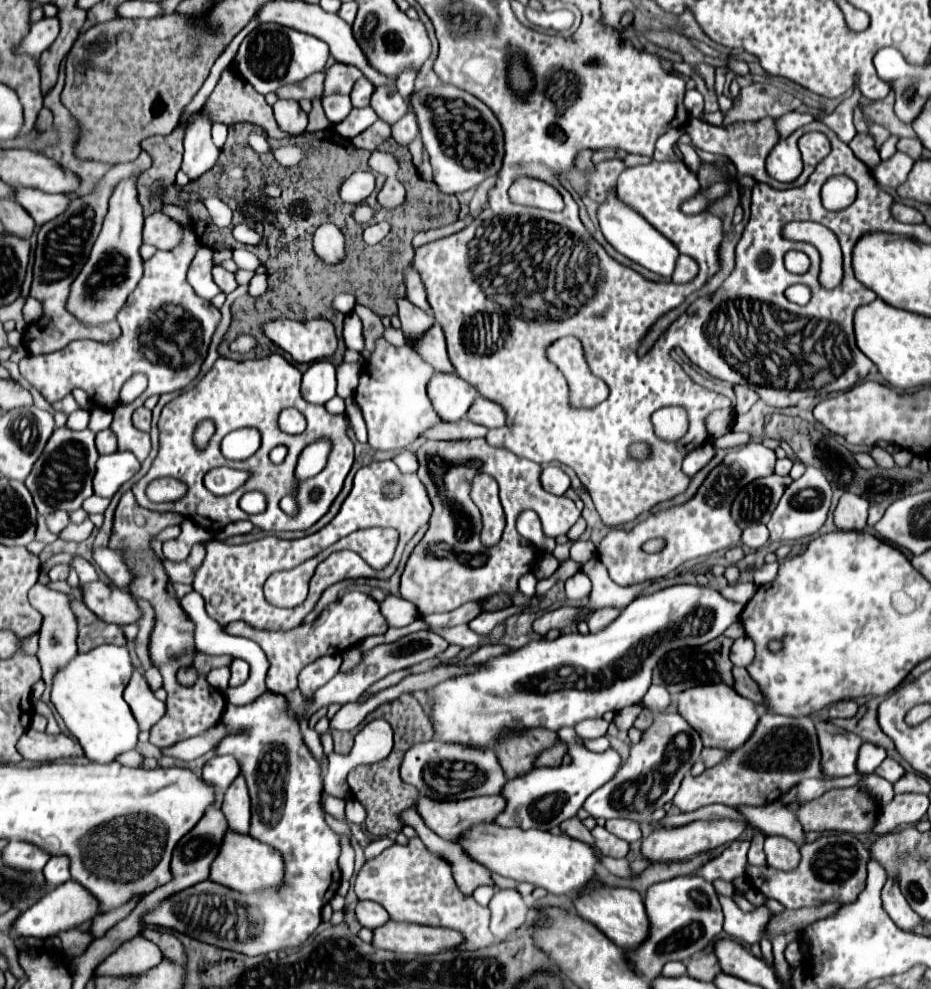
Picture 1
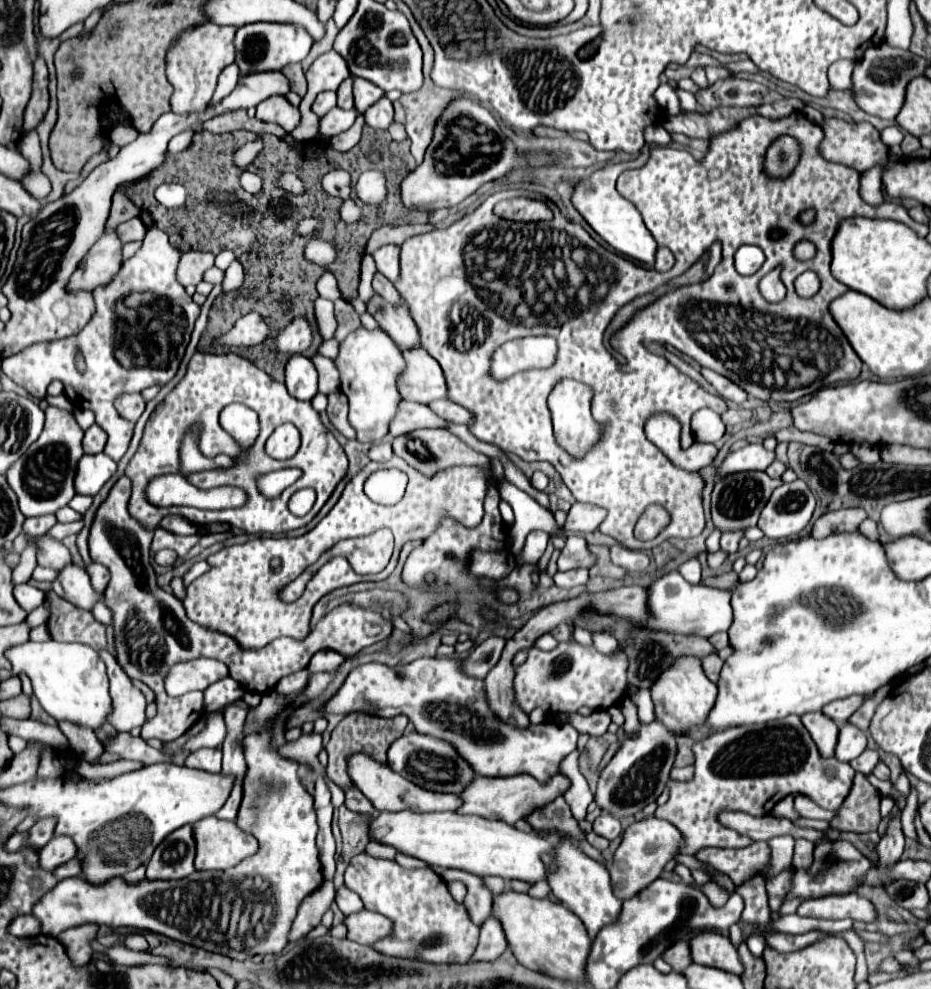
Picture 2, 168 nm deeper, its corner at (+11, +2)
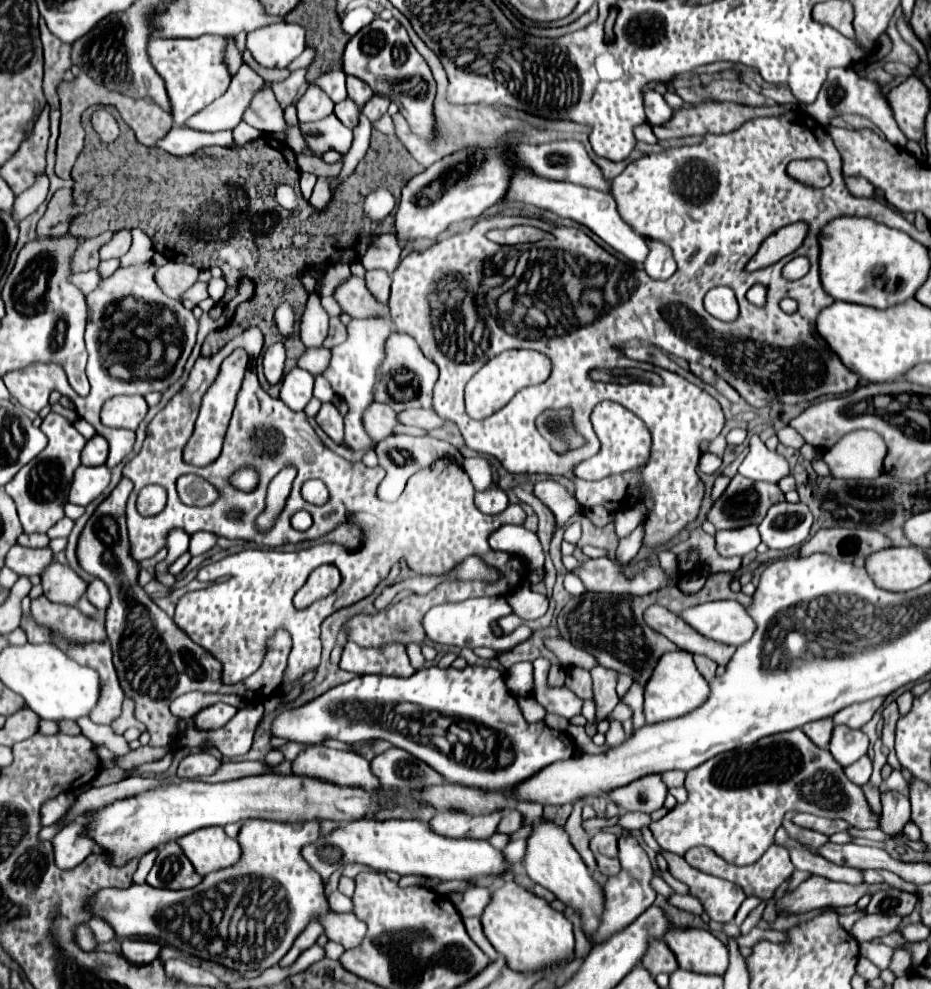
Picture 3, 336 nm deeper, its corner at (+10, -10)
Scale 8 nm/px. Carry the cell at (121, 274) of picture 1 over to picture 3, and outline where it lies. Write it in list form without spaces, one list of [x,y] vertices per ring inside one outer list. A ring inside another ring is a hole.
[[[88,270],[88,272],[80,272],[80,274],[74,274],[74,284],[84,292],[84,294],[90,294],[98,282],[102,280],[102,274],[98,270]]]

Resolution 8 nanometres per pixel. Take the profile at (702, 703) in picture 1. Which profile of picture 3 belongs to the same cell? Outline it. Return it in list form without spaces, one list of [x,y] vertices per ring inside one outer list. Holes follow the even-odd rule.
[[[676,650],[674,654],[664,654],[658,660],[654,678],[650,678],[650,682],[644,688],[646,724],[658,724],[658,722],[686,716],[698,706],[702,706],[706,700],[708,700],[708,682],[696,670],[692,654],[684,650]]]

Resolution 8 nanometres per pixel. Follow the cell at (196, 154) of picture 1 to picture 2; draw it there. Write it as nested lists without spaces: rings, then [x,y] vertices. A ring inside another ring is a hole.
[[[201,24],[195,28],[183,30],[183,34],[179,34],[177,42],[173,42],[173,46],[169,46],[165,64],[167,64],[167,80],[173,86],[171,110],[175,114],[197,112],[207,106],[207,102],[211,100],[211,96],[215,92],[221,70],[235,60],[235,50],[233,50],[235,32],[237,32],[235,26]]]

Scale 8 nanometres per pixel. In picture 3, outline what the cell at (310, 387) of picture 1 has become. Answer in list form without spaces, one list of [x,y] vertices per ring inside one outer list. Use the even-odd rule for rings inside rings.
[[[292,368],[282,378],[280,400],[286,406],[290,406],[292,410],[300,412],[312,400],[312,386],[314,386],[314,376],[310,372],[306,372],[302,368]]]

